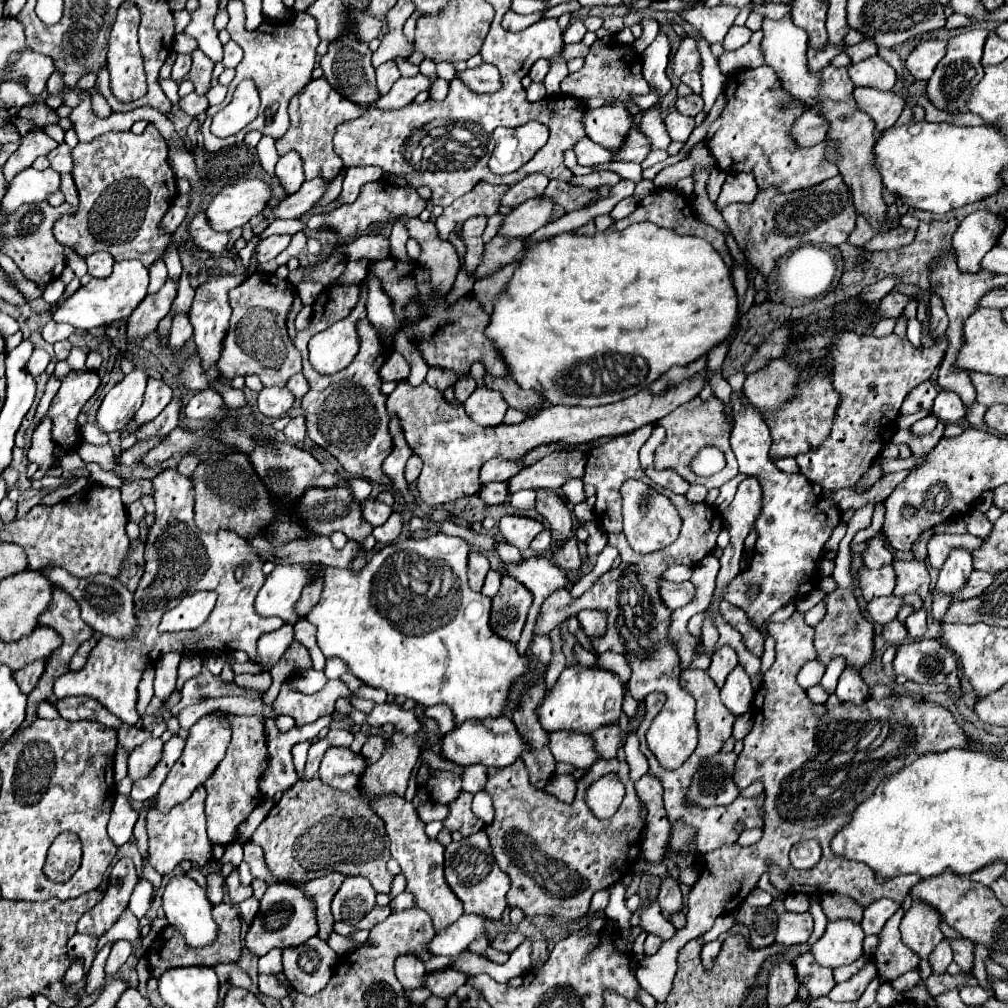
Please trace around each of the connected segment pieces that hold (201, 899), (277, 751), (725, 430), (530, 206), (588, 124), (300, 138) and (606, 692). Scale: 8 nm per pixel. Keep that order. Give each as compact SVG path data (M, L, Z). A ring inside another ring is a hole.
M184 873L172 877L164 889L162 901L164 901L162 905L164 905L164 913L166 913L168 923L176 927L176 931L184 937L184 941L190 949L202 949L202 947L212 945L212 941L216 941L218 925L212 917L212 903L208 901L204 889L196 881L192 881Z
M332 715L320 717L314 723L300 729L294 727L288 733L280 733L272 719L264 721L264 735L266 735L266 745L268 745L268 765L264 769L266 773L260 779L260 793L264 799L272 799L274 793L284 791L288 789L288 785L294 785L294 781L298 781L296 769L292 765L292 755L290 755L292 745L314 739L320 729L332 723L332 719L334 719Z
M700 397L688 401L688 405L680 405L676 411L672 411L668 417L662 417L658 421L658 425L662 425L666 429L666 441L658 449L656 449L654 467L655 469L676 469L682 477L686 477L690 483L700 483L708 489L712 487L720 487L724 485L728 479L738 475L738 465L736 465L736 457L730 449L730 423L724 417L724 405L712 397L708 401L702 401ZM712 445L720 445L720 449L724 449L724 457L728 457L728 469L716 473L716 477L702 477L696 475L690 467L692 459L698 455L698 451L702 451L704 447L712 447Z
M542 195L536 199L528 199L522 205L514 207L510 215L506 215L498 233L508 235L508 237L526 239L536 229L548 225L548 221L552 219L552 209L554 209L552 197Z
M622 105L600 107L584 115L584 127L594 143L616 153L622 149L628 129L634 127L634 117Z
M324 77L312 79L296 97L292 97L292 101L288 105L290 129L284 133L284 137L280 137L276 141L276 149L280 155L290 149L298 151L304 161L306 179L322 177L326 181L332 181L344 167L340 161L340 155L336 155L336 151L334 151L334 143L332 143L336 127L342 125L344 121L352 121L352 119L360 117L364 111L368 111L368 105L356 105L354 101L348 101L344 95L336 93L336 89L332 89L332 85L328 85L328 81Z
M570 665L562 671L556 685L538 707L540 725L548 733L562 731L562 729L574 733L594 733L600 727L618 725L620 717L624 715L622 711L624 695L626 695L626 685L616 673L594 669L594 667Z

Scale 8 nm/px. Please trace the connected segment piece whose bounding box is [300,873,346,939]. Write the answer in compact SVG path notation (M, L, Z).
M328 873L328 875L312 879L308 883L300 883L300 887L306 891L306 895L312 897L316 903L316 915L318 915L318 927L320 927L318 937L322 937L322 939L328 939L328 935L332 931L334 917L330 913L330 901L344 879L346 877L340 873Z

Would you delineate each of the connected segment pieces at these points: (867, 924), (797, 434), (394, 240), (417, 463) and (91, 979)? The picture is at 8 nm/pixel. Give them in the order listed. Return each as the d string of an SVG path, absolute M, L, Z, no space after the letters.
M880 899L880 901L872 901L872 905L866 905L864 909L864 919L862 919L862 929L866 935L876 935L884 923L892 917L892 913L896 913L896 909L900 909L898 903L888 901L888 899Z
M820 373L820 375L810 375L810 377L802 377L798 383L798 391L796 397L784 405L784 409L776 411L774 415L764 417L764 421L770 427L772 433L772 447L770 447L770 459L772 457L796 457L798 453L808 453L808 451L816 451L824 439L828 439L830 429L832 429L832 421L838 409L838 399L840 395L836 393L836 389L832 387L830 379Z
M401 216L393 225L390 237L388 238L390 242L391 255L400 259L400 261L411 261L411 258L406 252L405 244L409 239L408 231L404 226L403 216Z
M410 455L408 463L406 463L406 479L408 479L408 483L416 481L416 477L420 475L420 469L422 469L420 457L418 455Z
M106 945L96 957L94 957L94 963L90 967L90 971L86 975L86 983L84 983L84 995L92 995L96 989L100 989L104 985L104 979L106 979L106 973L104 973L104 967L106 967L106 957L110 953L110 945Z

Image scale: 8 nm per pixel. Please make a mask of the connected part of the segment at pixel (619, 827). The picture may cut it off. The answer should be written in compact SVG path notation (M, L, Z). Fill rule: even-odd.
M600 759L596 765L588 769L588 773L576 783L576 795L572 803L564 803L558 797L536 789L528 779L528 769L524 761L516 761L504 769L488 769L488 783L484 787L494 801L494 821L484 827L484 831L490 837L492 853L500 865L500 869L510 877L512 887L506 895L510 907L520 907L526 917L546 915L546 917L560 917L566 921L576 921L586 915L590 897L600 891L608 889L616 881L624 877L624 873L630 869L630 863L634 865L638 847L640 847L640 831L642 831L642 819L638 815L638 795L634 791L634 783L628 779L628 763L622 763L618 759ZM606 773L616 773L620 781L626 787L624 801L616 815L612 819L600 821L592 815L592 811L584 803L584 791L586 787L600 779Z

